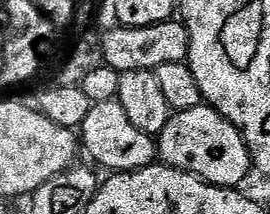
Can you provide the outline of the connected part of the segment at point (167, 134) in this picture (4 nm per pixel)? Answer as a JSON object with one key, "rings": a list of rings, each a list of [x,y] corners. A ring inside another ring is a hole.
{"rings":[[[203,104],[196,108],[171,113],[168,124],[164,124],[164,128],[156,136],[156,141],[158,144],[158,158],[165,165],[194,174],[197,178],[202,178],[213,186],[238,188],[243,185],[241,182],[249,174],[252,174],[250,153],[244,144],[244,136],[227,118],[220,116],[220,112],[216,112],[211,106]]]}

